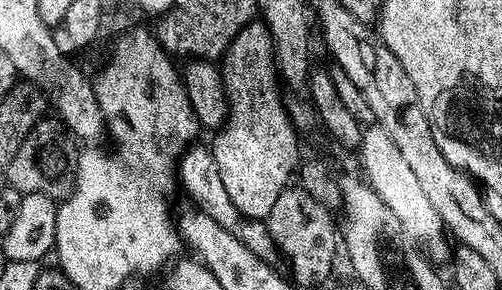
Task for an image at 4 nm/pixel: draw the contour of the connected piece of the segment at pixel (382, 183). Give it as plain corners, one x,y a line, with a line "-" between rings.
373,123
363,129
358,154
360,154
365,181
399,219
405,245
421,252
433,263
440,264
445,257
447,259
450,254
450,245
448,246
446,242
448,238
443,220
440,218
440,214
437,214
436,208
432,206
431,199
425,197
420,182
416,180
416,174
404,162
400,150
393,145
383,127

